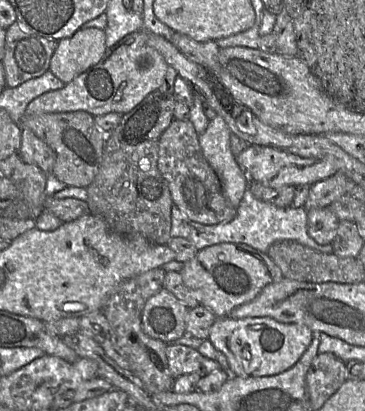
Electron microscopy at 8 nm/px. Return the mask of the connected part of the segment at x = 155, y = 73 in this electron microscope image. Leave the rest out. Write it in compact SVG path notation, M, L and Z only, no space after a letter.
M143 30L136 31L107 48L99 63L63 88L46 92L32 100L25 109L25 116L75 111L86 111L94 117L110 112L124 115L148 94L160 88L167 69L168 65L162 55L147 45L146 33Z

